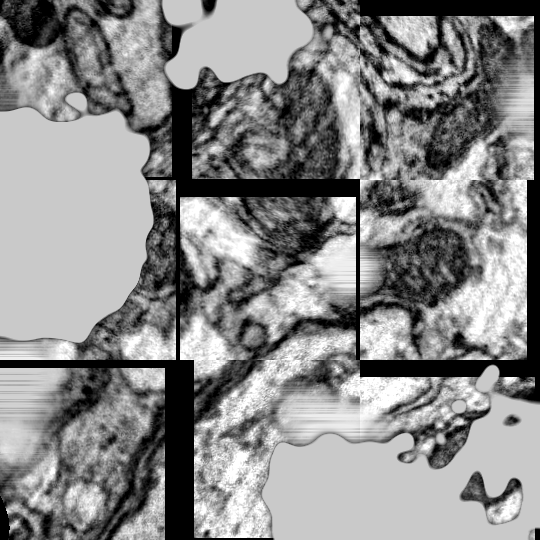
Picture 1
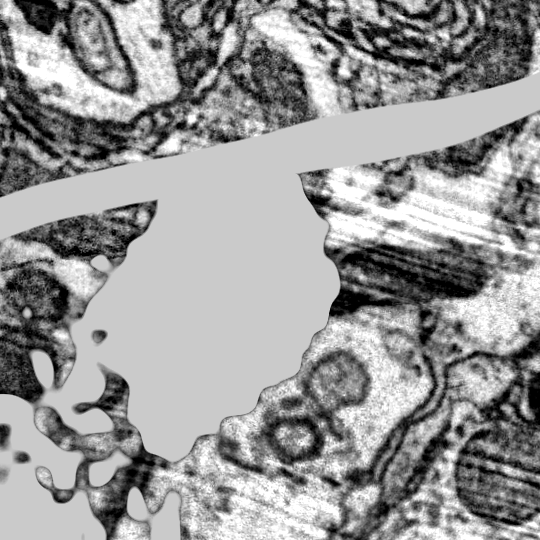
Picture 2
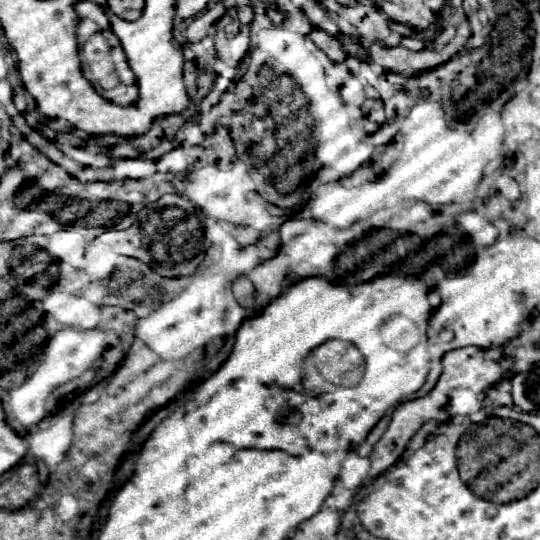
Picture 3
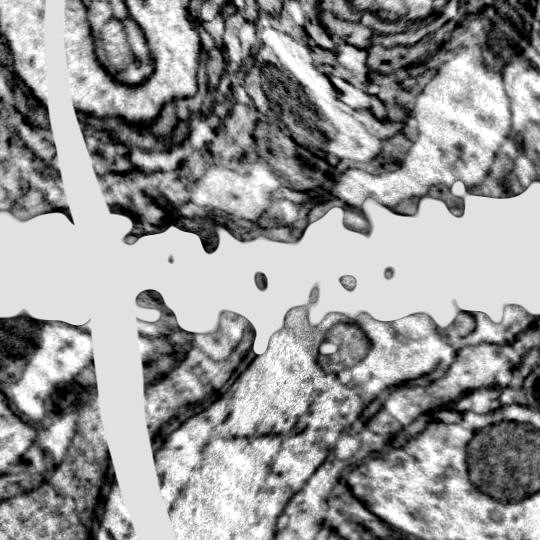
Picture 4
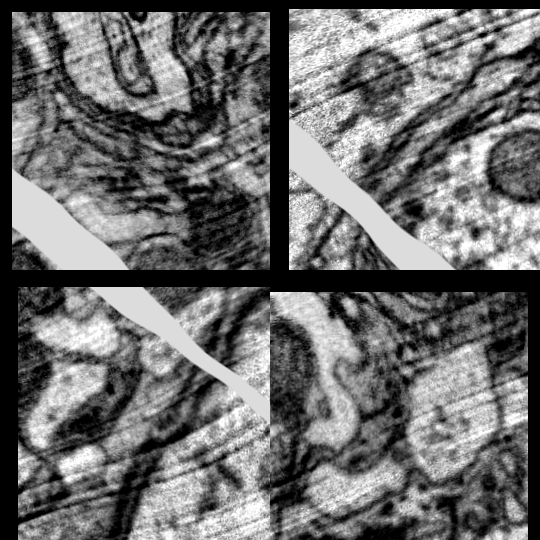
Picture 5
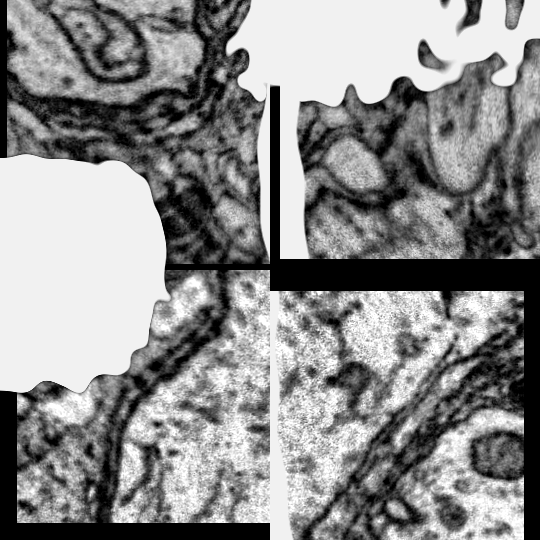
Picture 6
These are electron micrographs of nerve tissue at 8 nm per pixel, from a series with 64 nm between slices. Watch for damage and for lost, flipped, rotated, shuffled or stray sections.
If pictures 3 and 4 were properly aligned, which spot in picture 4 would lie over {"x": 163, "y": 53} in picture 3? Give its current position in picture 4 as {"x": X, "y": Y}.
{"x": 177, "y": 31}

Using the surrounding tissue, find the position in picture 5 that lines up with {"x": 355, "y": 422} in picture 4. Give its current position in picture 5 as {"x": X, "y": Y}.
{"x": 384, "y": 156}

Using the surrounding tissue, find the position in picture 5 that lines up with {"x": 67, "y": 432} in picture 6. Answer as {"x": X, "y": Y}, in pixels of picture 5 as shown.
{"x": 75, "y": 483}

